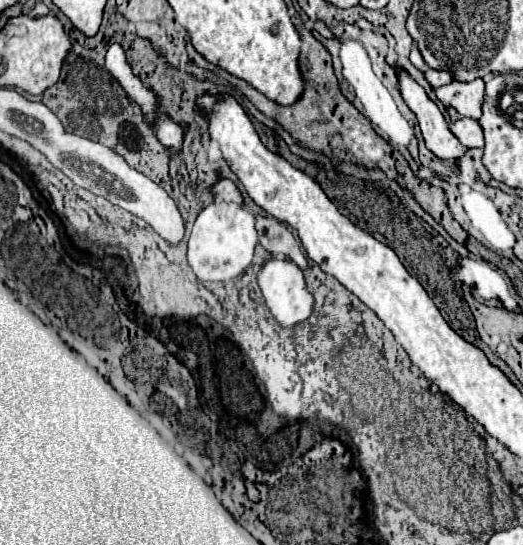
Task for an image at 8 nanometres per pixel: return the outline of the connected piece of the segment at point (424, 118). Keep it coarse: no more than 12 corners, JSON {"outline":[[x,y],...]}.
{"outline":[[395,66],[403,100],[415,112],[427,148],[459,160],[465,148],[425,88]]}

